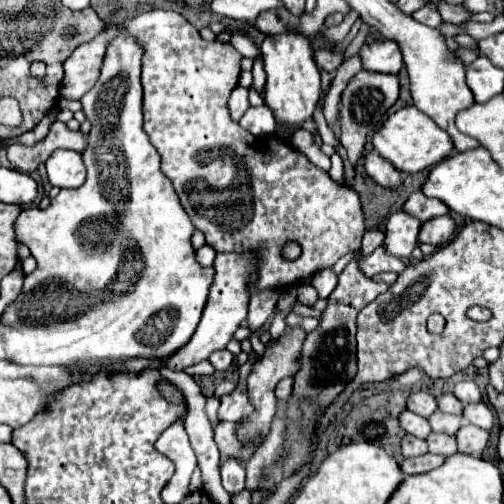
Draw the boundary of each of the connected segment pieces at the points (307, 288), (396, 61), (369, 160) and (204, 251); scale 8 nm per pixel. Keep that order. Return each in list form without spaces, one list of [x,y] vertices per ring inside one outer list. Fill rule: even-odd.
[[[304,283],[304,285],[298,287],[298,301],[300,303],[312,307],[316,303],[316,299],[318,299],[318,293],[316,293],[316,289],[310,283]]]
[[[376,39],[374,43],[364,43],[358,51],[358,57],[362,59],[362,67],[366,71],[386,73],[386,75],[398,75],[402,69],[402,53],[400,47],[394,45],[390,39]]]
[[[374,151],[364,155],[364,171],[368,173],[370,179],[374,179],[382,187],[396,187],[402,181],[400,173],[392,167],[392,163],[382,159]]]
[[[202,245],[198,251],[196,251],[196,261],[200,263],[200,265],[212,265],[212,261],[214,261],[214,257],[216,257],[216,251],[214,249],[210,249],[208,245]]]

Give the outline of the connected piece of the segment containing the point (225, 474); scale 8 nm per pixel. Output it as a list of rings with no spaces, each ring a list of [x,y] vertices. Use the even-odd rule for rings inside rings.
[[[228,459],[222,467],[220,467],[220,475],[222,475],[222,485],[228,493],[238,493],[244,489],[244,481],[246,481],[246,471],[244,465],[236,459]]]

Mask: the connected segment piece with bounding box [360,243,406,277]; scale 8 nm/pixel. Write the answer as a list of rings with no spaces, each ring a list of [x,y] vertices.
[[[382,243],[382,245],[380,245],[380,247],[370,255],[370,257],[366,257],[364,261],[360,261],[360,269],[362,269],[368,277],[372,277],[372,275],[382,273],[382,271],[402,273],[402,269],[406,269],[406,263],[388,255],[384,243]]]

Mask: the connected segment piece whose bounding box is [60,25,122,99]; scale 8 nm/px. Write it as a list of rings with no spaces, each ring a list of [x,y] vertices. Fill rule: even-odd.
[[[106,27],[98,37],[74,49],[74,53],[64,61],[66,75],[60,87],[62,97],[80,99],[94,87],[94,81],[98,81],[98,73],[102,69],[106,45],[110,45],[110,41],[118,37],[118,33],[122,33],[120,27]]]

